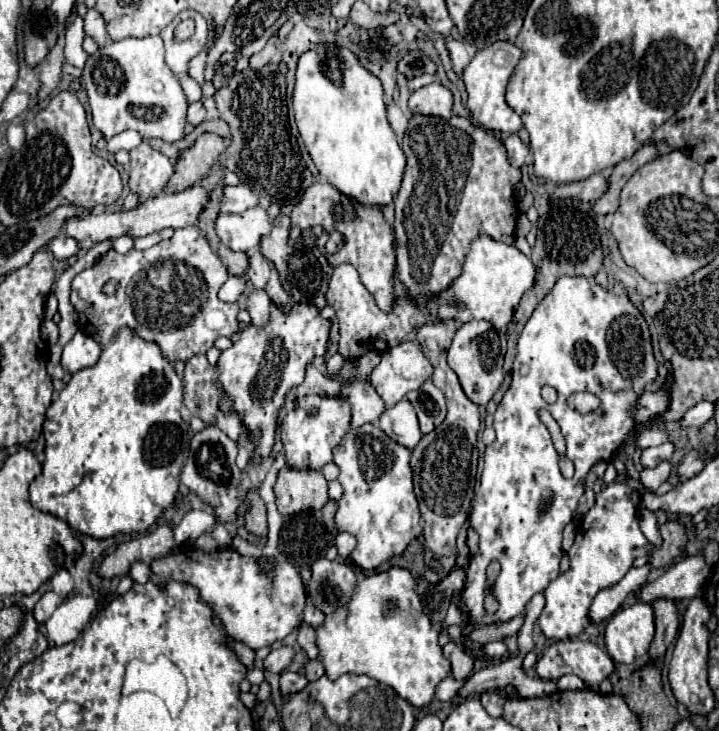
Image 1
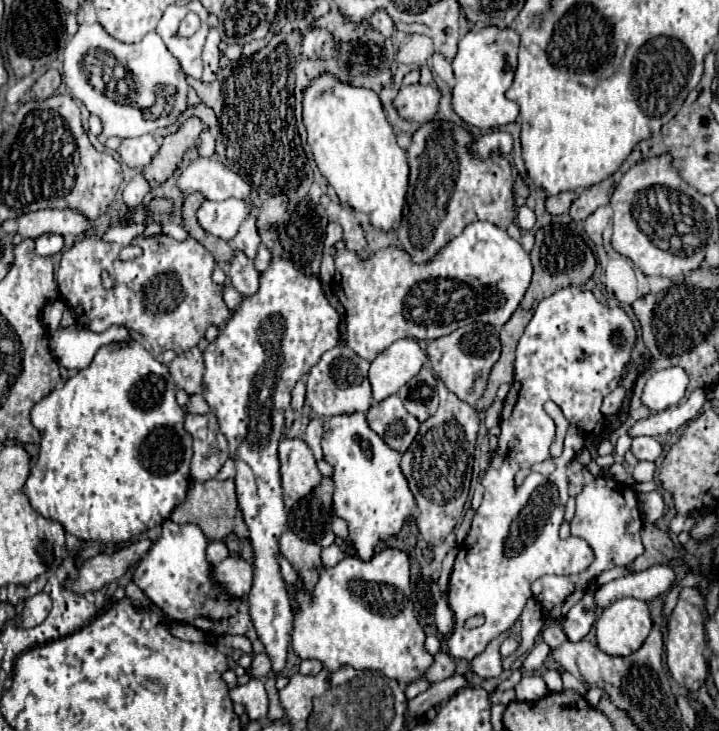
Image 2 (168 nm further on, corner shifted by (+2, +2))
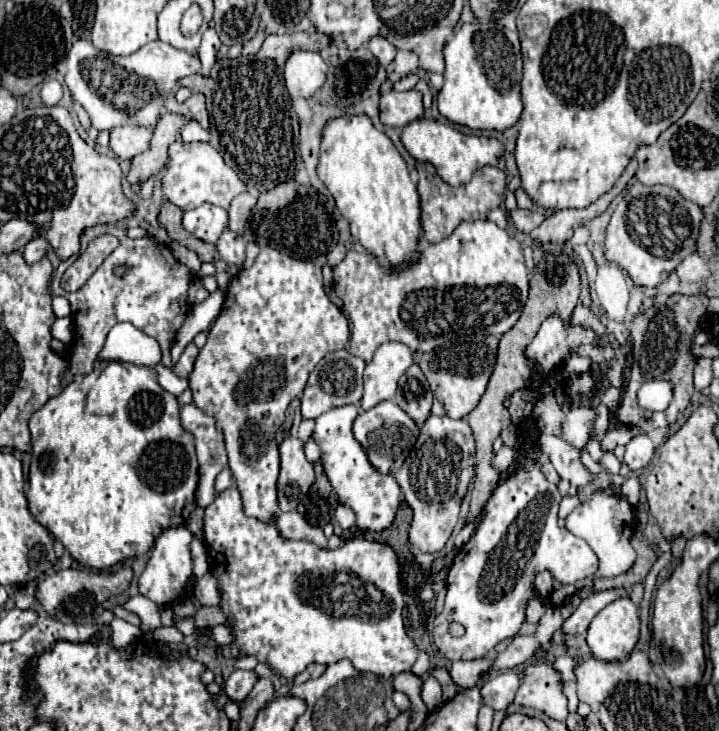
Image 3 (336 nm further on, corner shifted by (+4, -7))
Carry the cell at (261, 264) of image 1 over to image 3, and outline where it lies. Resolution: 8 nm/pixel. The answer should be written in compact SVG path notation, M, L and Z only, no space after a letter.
M248 191L238 195L232 201L232 205L228 209L228 215L230 215L230 229L234 233L244 233L244 227L246 227L246 223L250 219L250 213L252 213L254 207L256 207L256 197L250 195Z

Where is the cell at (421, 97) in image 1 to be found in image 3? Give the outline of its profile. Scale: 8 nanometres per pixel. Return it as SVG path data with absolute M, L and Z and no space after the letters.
M416 89L398 93L390 91L380 97L380 121L388 127L404 129L416 119L424 117L422 93Z

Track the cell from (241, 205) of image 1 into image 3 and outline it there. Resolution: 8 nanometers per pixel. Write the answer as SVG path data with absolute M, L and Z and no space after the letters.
M180 139L170 147L170 159L162 179L162 191L166 199L182 209L194 209L202 203L212 203L228 209L232 199L246 191L238 175L224 163L222 155L208 143L182 143Z

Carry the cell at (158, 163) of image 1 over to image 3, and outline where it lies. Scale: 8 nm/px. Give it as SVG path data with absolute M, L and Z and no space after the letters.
M120 127L110 131L110 147L124 161L132 161L136 155L148 151L150 139L152 129L144 127Z

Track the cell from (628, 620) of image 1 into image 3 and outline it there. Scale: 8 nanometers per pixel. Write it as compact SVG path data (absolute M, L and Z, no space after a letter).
M616 599L604 607L588 627L588 647L596 659L624 661L640 639L638 607L628 599Z

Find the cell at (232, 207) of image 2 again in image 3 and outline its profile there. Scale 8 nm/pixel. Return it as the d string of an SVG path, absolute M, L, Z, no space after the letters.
M204 203L184 213L184 229L206 243L216 243L228 229L228 213L222 207Z

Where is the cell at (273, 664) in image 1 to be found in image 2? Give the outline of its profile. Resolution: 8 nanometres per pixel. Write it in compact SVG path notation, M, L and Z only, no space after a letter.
M262 652L262 654L256 654L250 668L246 670L250 678L266 678L270 674L270 668L272 668L272 662L270 658Z

